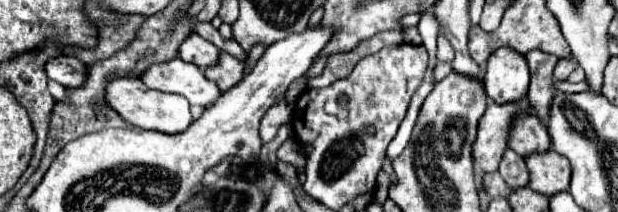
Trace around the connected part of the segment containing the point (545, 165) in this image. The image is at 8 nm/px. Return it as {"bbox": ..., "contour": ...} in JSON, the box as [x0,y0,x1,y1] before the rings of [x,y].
{"bbox":[524,150,570,196],"contour":[[[554,150],[534,152],[524,158],[530,182],[528,186],[544,196],[552,196],[560,190],[568,190],[570,186],[570,162],[564,156],[558,156]]]}

